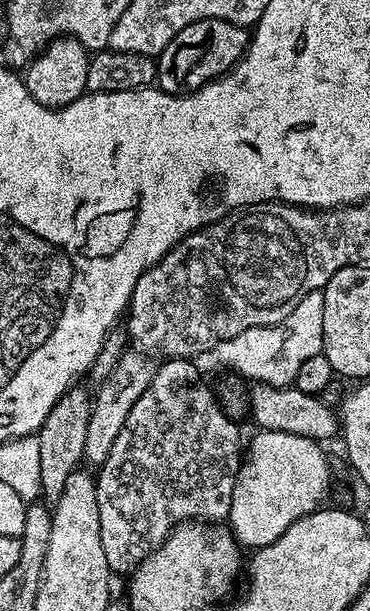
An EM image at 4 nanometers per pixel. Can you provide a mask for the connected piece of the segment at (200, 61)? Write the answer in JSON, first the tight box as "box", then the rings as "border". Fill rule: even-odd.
{"box":[156,18,250,94],"border":[[[222,18],[195,20],[195,24],[187,24],[187,28],[183,28],[183,32],[179,32],[179,36],[156,55],[156,85],[168,94],[191,94],[202,90],[206,84],[232,70],[249,47],[250,37],[246,27],[236,26]]]}

